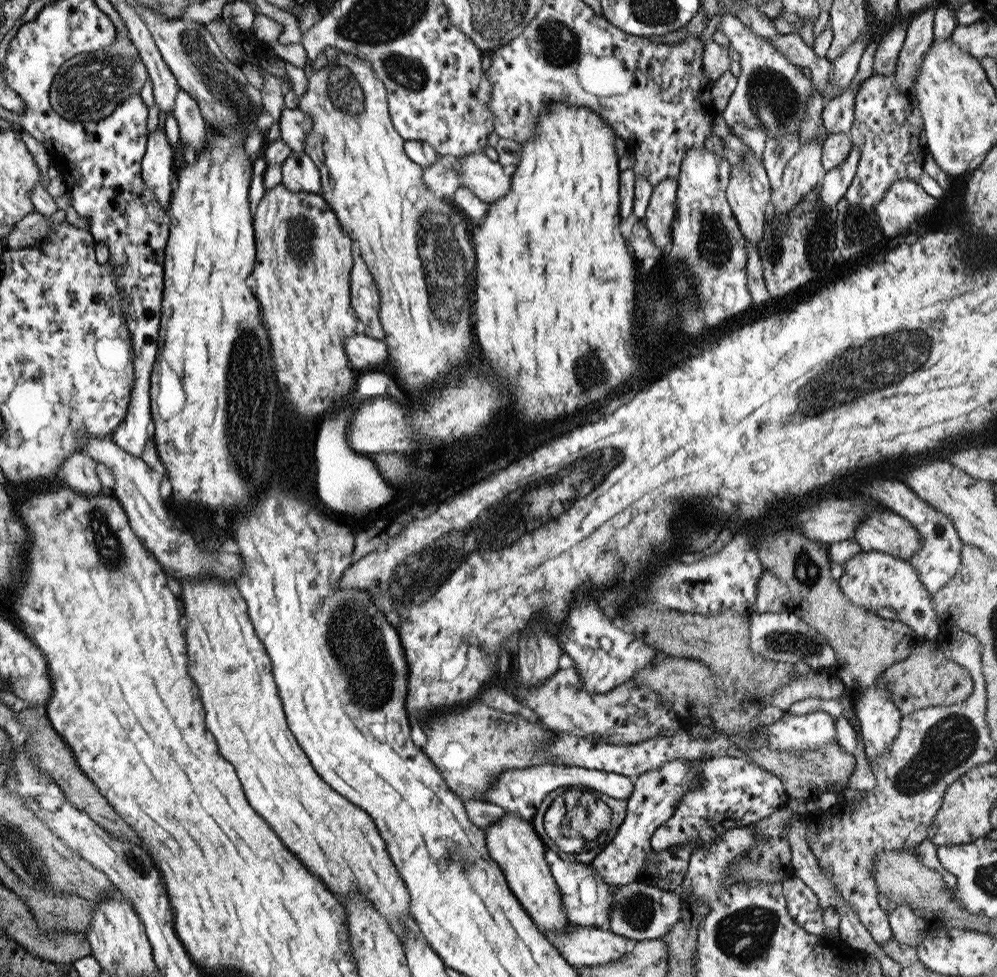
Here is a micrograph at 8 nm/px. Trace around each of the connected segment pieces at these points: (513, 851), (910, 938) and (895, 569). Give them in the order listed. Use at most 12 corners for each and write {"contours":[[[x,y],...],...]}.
{"contours":[[[531,821],[486,829],[490,857],[547,938],[571,926]],[[906,903],[888,914],[892,938],[917,947],[927,935],[927,921]],[[861,550],[837,584],[869,612],[896,610],[935,641],[942,620],[908,561]]]}

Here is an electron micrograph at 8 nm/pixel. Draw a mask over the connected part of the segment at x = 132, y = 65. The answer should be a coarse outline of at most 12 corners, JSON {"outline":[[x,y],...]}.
{"outline":[[118,29],[74,55],[49,90],[54,112],[102,120],[149,74]]}

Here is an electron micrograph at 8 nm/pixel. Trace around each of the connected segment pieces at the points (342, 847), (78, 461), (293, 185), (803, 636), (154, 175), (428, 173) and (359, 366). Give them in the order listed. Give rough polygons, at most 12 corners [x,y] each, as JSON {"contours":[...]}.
{"contours":[[[174,578],[205,725],[249,805],[402,940],[373,818],[290,732],[237,583]],[[84,451],[56,470],[68,489],[89,497],[106,494],[97,462]],[[305,151],[284,160],[281,185],[320,192],[320,171]],[[794,611],[749,615],[750,652],[831,671],[828,639]],[[164,128],[147,138],[141,177],[166,210],[171,202],[174,151]],[[447,156],[423,170],[425,185],[438,199],[460,187]],[[355,333],[345,341],[349,363],[368,372],[386,360],[384,340]]]}

